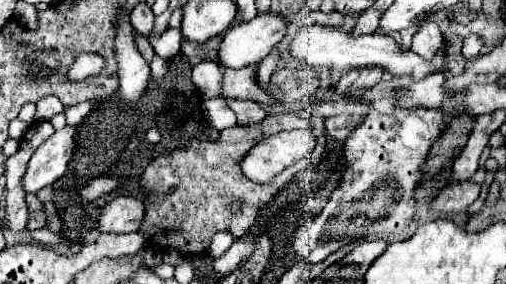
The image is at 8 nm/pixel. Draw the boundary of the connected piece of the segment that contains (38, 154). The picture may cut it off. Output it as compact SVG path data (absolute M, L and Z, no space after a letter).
M77 124L65 126L57 130L49 140L45 140L41 148L35 150L23 176L25 192L39 192L43 186L53 184L61 176L65 176L77 146L77 134L79 134Z

